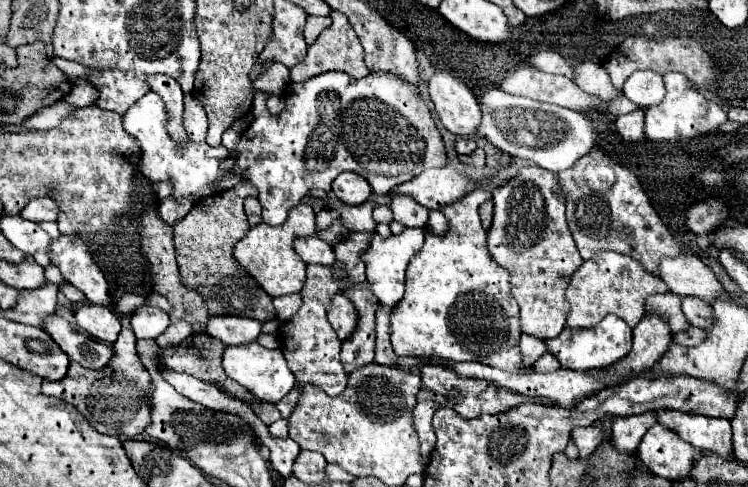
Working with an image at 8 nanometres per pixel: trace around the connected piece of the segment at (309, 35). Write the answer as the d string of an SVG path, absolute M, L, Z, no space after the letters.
M310 16L308 22L306 22L306 30L304 30L304 34L306 34L306 44L312 44L312 42L318 38L318 34L320 34L324 28L330 26L330 22L332 22L330 16L326 16L326 18Z

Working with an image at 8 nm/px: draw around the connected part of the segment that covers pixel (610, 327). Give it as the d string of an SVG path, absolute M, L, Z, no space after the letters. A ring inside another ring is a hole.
M610 314L608 318L604 318L600 324L596 324L594 328L564 328L560 332L560 336L552 338L546 342L548 352L552 352L562 368L566 370L592 370L592 368L602 368L602 366L612 366L618 360L622 360L632 348L632 328L628 324L624 324L622 318Z

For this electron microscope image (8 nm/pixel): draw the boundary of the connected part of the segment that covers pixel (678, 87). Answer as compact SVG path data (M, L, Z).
M668 72L664 74L664 82L666 82L666 96L660 104L656 106L648 106L646 108L646 126L644 126L644 132L646 132L646 138L654 140L654 142L688 142L692 138L700 138L708 132L716 132L718 126L722 122L728 120L726 116L726 110L704 98L702 94L698 94L696 90L692 90L688 86L688 78L680 72Z

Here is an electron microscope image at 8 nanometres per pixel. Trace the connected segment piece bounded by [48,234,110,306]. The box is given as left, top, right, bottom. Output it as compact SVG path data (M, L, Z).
M60 236L50 240L50 262L60 270L64 280L76 286L92 304L108 304L108 282L98 264L90 256L86 244L76 236Z

